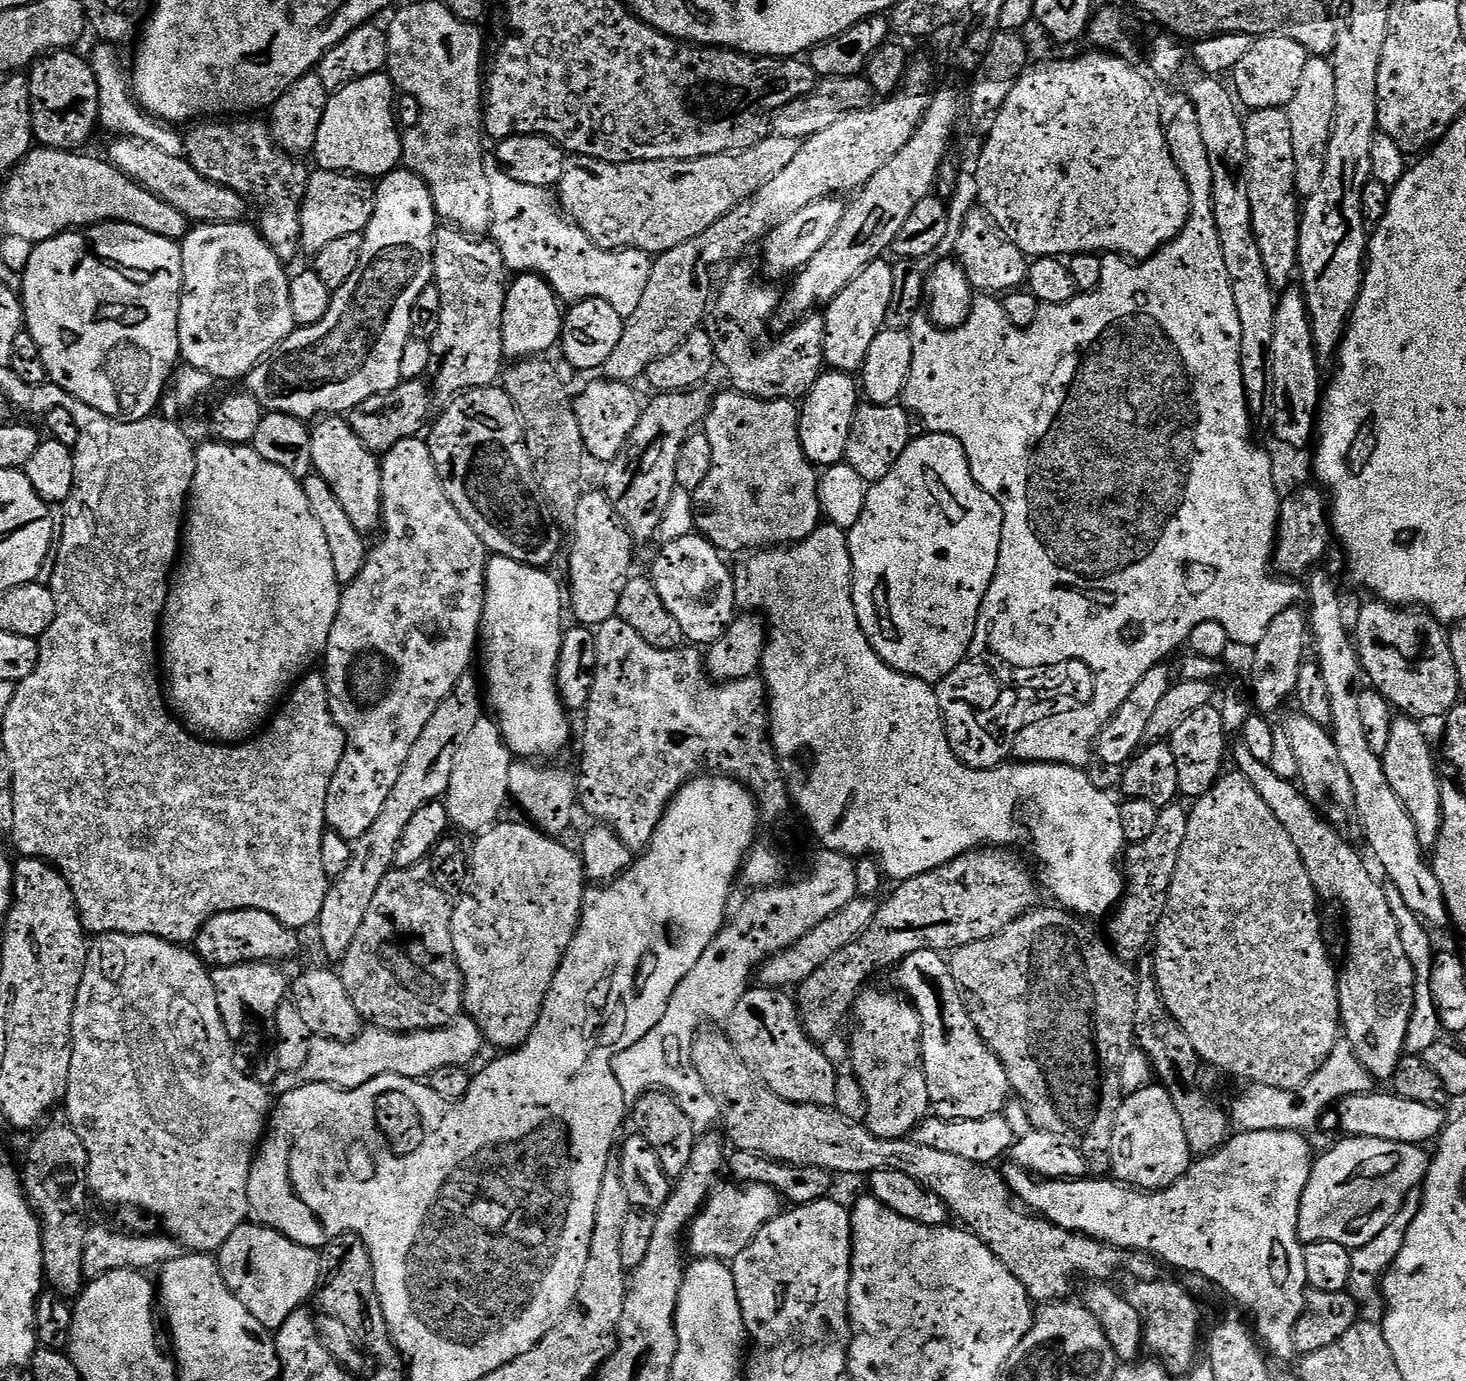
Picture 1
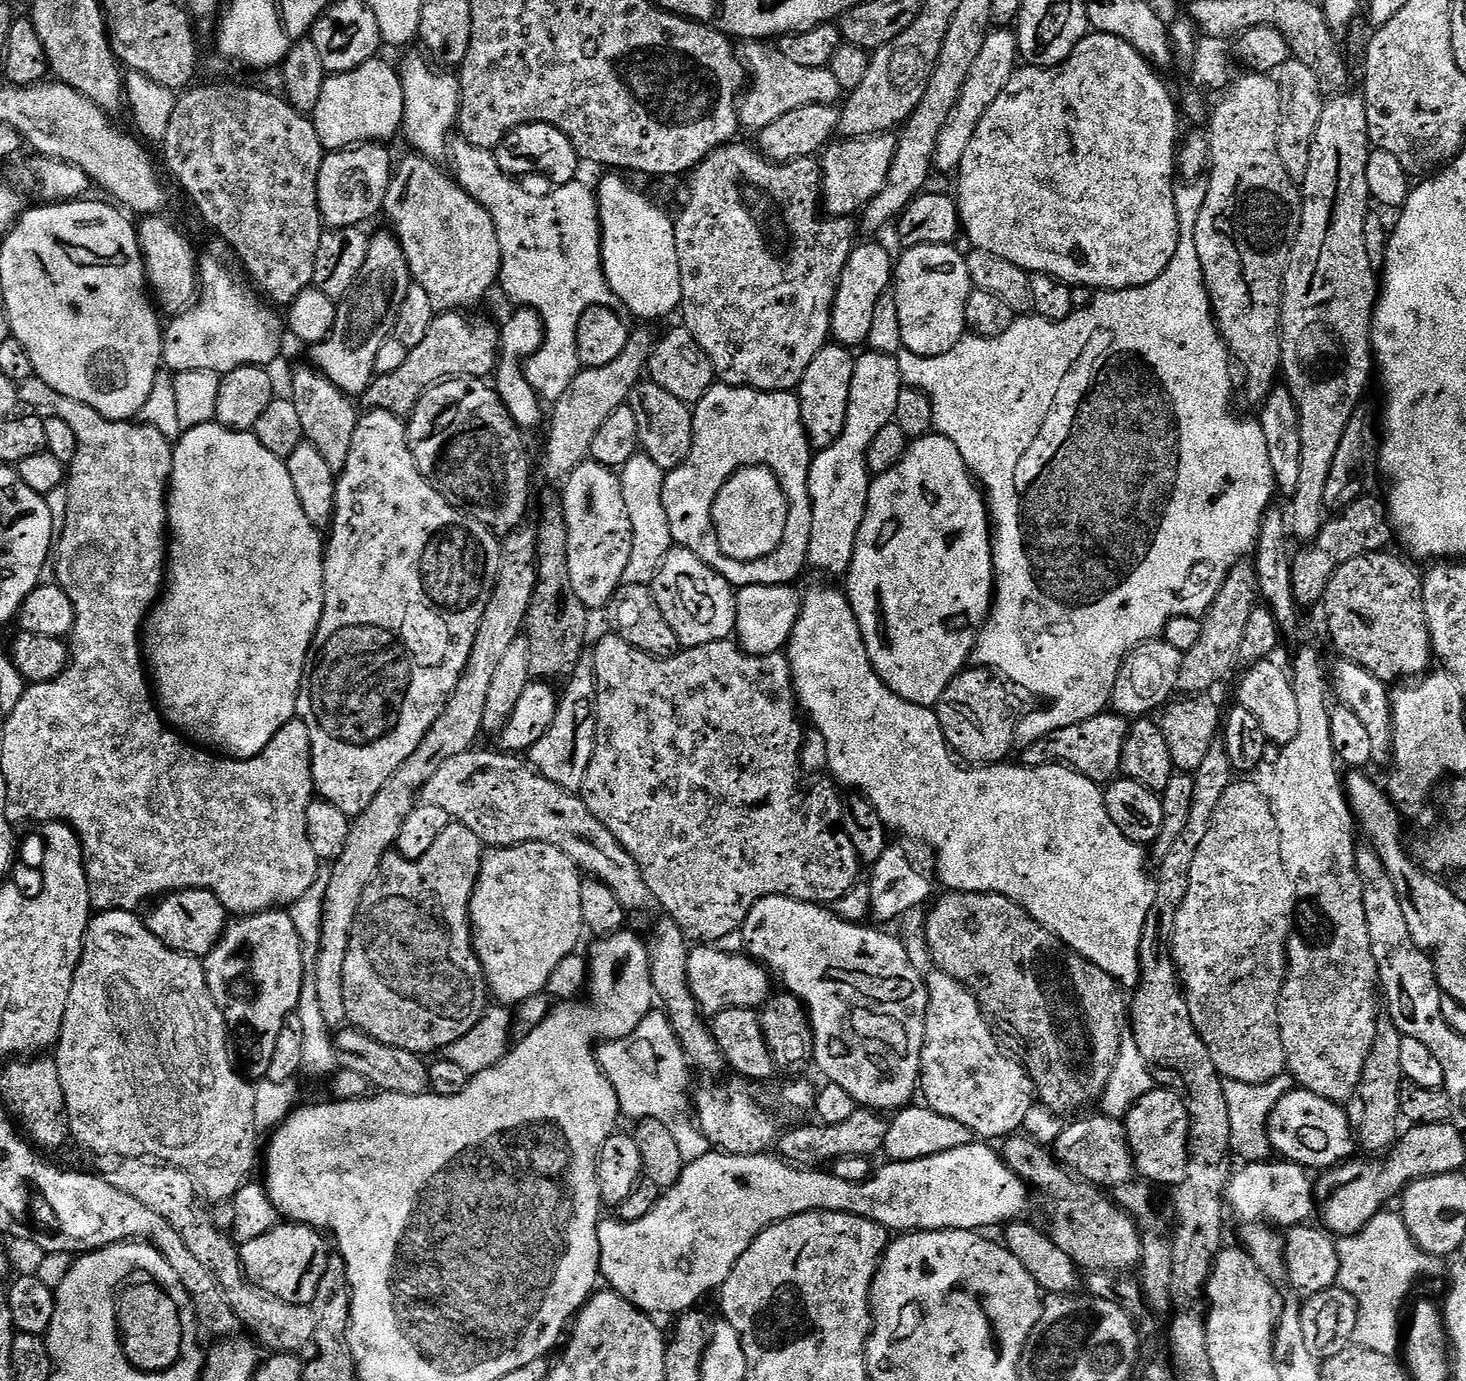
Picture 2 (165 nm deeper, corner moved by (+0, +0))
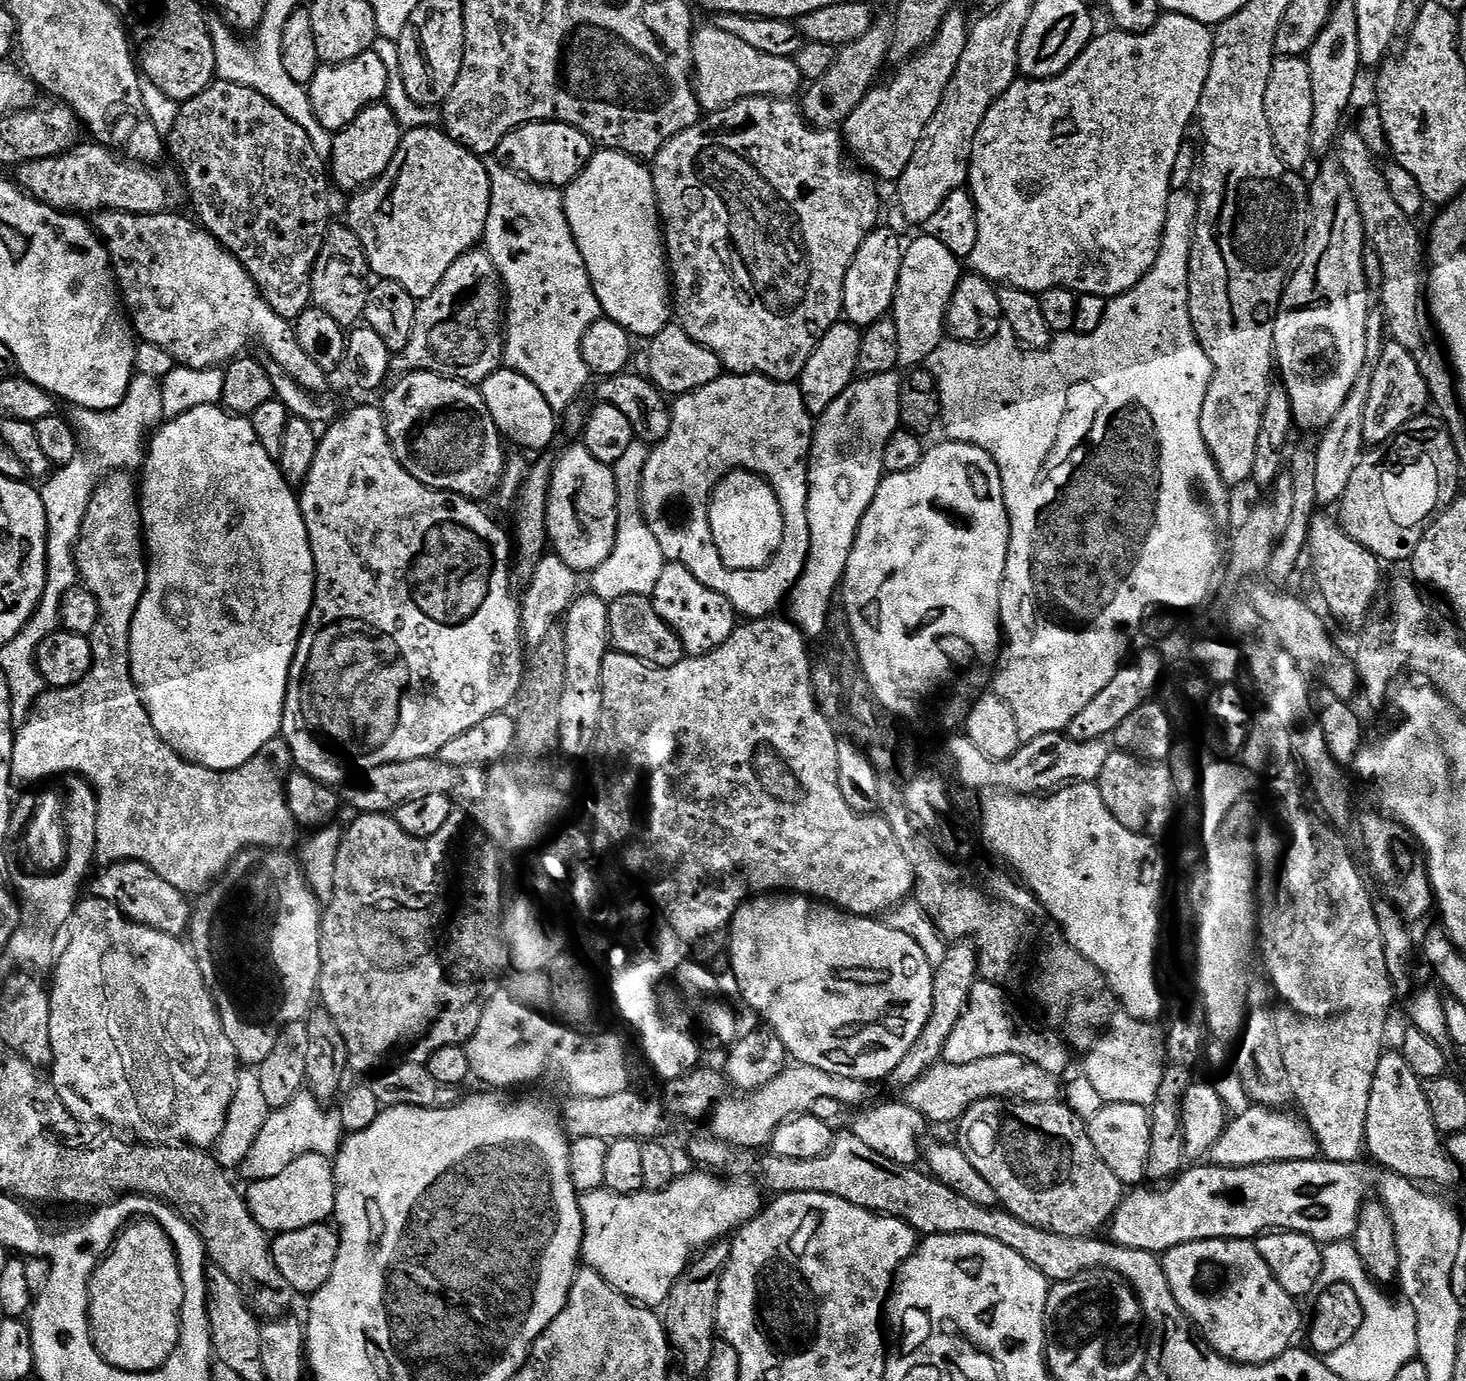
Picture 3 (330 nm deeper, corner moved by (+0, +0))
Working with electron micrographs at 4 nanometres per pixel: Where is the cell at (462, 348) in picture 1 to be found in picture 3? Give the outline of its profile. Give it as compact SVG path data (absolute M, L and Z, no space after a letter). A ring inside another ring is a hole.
M436 126L409 128L400 137L394 162L386 166L380 179L355 193L348 204L347 228L362 242L373 277L398 282L419 302L434 294L438 282L467 252L483 241L490 210L490 174L488 164L475 152L466 150Z

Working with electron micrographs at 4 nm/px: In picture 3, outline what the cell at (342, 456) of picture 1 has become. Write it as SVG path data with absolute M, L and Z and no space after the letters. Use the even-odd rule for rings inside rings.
M101 212L94 220L96 231L108 246L122 304L130 317L135 335L143 343L166 350L168 357L177 365L190 368L227 365L237 359L247 349L244 347L253 340L268 351L267 359L283 368L298 386L313 393L327 393L329 373L324 372L322 366L315 364L312 359L306 358L289 321L274 314L274 310L256 289L252 275L195 219L187 220L184 216L172 215L135 216L129 212Z

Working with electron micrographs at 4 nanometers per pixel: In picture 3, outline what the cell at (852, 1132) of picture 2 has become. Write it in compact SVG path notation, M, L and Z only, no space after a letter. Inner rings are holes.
M952 942L943 949L938 963L932 973L932 1009L930 1018L926 1018L926 1026L922 1026L922 1034L914 1041L914 1046L894 1066L894 1070L886 1078L886 1084L897 1090L903 1090L912 1084L926 1070L941 1063L946 1042L950 1042L950 1034L954 1026L958 1026L958 1018L962 1018L964 1007L968 1004L968 995L978 979L977 958L973 945L968 942ZM948 947L948 949L946 949ZM945 951L945 952L944 952ZM944 956L944 957L943 957Z

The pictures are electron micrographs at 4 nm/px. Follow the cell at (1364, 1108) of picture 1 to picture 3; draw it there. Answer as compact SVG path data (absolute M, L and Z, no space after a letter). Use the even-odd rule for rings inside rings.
M1249 1106L1240 1116L1232 1116L1228 1121L1222 1138L1214 1142L1210 1153L1213 1165L1221 1168L1241 1168L1242 1166L1258 1166L1259 1164L1277 1164L1278 1162L1294 1162L1295 1160L1315 1160L1320 1156L1320 1147L1316 1135L1310 1126L1299 1115L1291 1116L1288 1110Z

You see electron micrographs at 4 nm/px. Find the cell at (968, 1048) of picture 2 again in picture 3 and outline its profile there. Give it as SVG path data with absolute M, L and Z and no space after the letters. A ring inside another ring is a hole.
M977 979L970 990L968 1004L964 1007L962 1018L958 1018L958 1026L950 1034L950 1042L946 1042L943 1059L950 1064L978 1062L978 1058L990 1058L994 1054L1018 1054L1034 1066L1046 1070L1046 1074L1063 1077L1068 1068L1070 1049L1064 1043L1063 1036L1055 1031L1031 1032L1028 1028L1020 1028L1014 1013L1008 1009L1009 997L1003 988L991 984L988 980Z

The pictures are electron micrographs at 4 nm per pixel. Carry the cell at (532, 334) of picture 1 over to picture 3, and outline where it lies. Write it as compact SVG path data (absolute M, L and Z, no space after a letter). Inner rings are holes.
M501 370L490 375L480 385L483 400L486 402L490 416L501 435L508 441L528 450L544 450L556 436L557 413L554 412L546 398L529 380L511 378L509 373Z

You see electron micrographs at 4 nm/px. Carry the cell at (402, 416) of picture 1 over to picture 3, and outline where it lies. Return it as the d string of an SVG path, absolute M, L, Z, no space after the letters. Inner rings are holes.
M473 250L467 252L438 282L434 294L419 301L414 314L414 330L404 352L395 357L395 367L405 372L433 372L439 376L449 376L452 380L463 380L464 383L480 386L488 376L501 371L504 364L504 329L502 309L506 296L502 291L500 275L496 273L494 262L487 251Z

